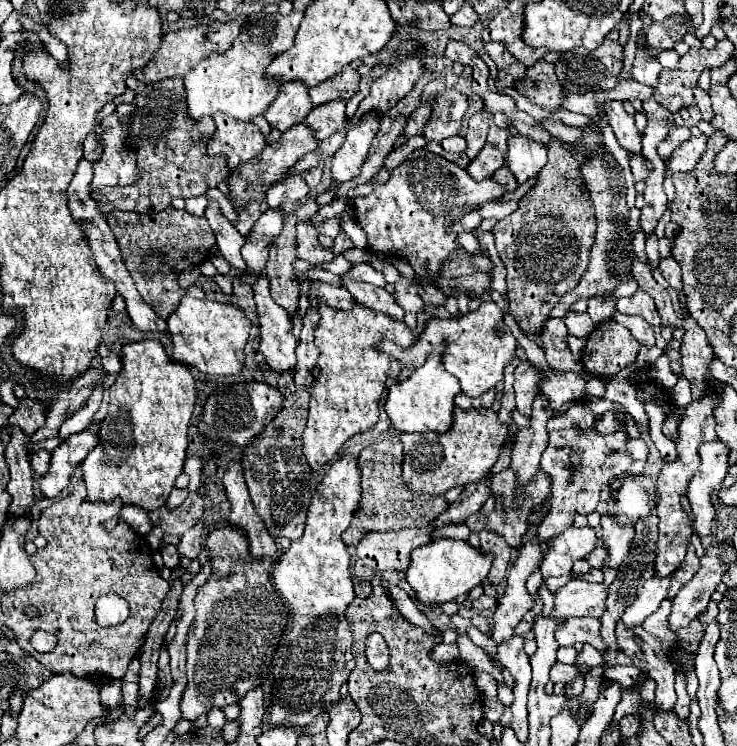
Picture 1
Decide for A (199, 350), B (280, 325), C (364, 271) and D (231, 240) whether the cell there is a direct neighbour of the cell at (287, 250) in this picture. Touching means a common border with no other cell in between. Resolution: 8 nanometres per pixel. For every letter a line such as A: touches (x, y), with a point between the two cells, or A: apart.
A: apart
B: touches (275, 300)
C: apart
D: apart

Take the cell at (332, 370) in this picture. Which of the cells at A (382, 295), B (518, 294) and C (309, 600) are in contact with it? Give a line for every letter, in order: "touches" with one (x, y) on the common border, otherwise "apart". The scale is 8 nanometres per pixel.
A: touches (379, 310)
B: apart
C: touches (331, 461)

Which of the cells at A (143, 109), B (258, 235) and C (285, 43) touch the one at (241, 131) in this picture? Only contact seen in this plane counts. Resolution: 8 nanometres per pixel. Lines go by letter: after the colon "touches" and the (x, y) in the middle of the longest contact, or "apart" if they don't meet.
A: touches (210, 141)
B: apart
C: touches (233, 116)

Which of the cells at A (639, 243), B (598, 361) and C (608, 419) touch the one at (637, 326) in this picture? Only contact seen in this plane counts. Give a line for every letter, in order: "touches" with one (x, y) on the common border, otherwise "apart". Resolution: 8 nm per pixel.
A: apart
B: touches (628, 329)
C: apart

